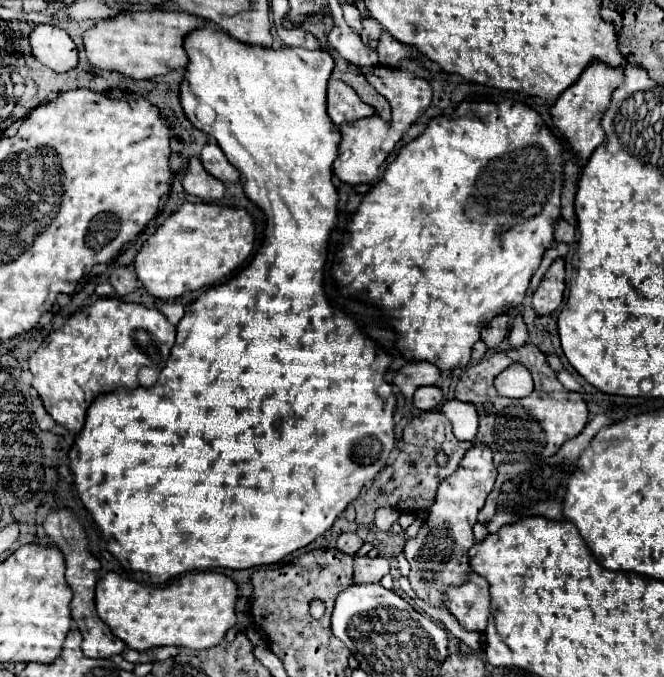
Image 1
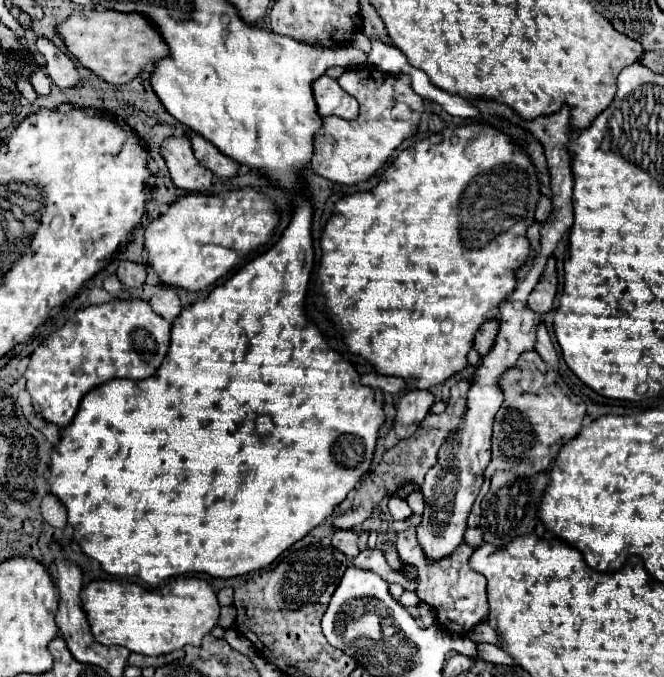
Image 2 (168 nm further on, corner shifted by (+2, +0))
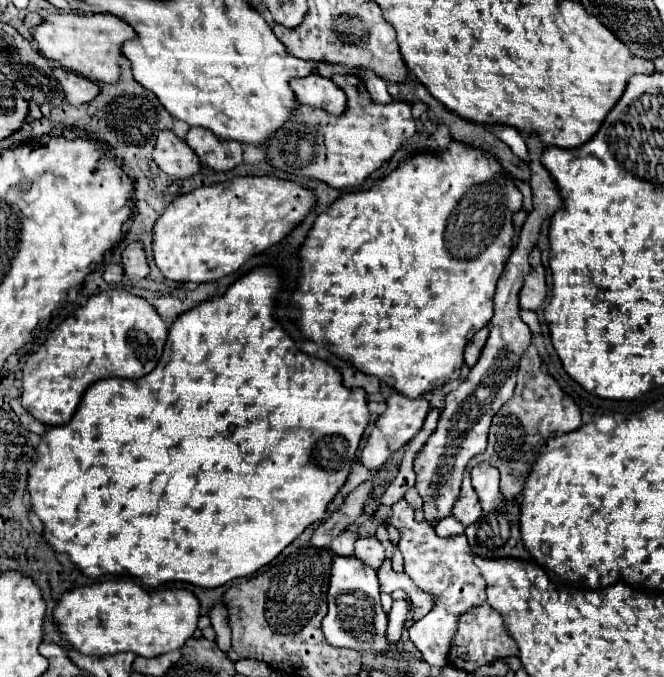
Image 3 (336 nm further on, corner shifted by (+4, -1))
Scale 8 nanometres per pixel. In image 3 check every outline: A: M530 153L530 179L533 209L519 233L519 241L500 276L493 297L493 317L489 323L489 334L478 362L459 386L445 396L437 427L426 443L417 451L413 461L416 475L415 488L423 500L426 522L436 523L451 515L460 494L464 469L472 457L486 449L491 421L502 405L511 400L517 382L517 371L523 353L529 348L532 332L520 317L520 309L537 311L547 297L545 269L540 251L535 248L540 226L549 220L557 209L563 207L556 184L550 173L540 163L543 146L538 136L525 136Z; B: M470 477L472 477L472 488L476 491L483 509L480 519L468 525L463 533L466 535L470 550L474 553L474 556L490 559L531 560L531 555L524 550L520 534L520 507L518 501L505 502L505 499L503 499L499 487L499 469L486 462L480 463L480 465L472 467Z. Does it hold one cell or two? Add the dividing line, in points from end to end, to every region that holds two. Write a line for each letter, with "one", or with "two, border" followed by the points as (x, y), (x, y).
A: two, border (534, 248), (528, 256), (530, 269), (523, 277), (517, 295), (521, 308)
B: one

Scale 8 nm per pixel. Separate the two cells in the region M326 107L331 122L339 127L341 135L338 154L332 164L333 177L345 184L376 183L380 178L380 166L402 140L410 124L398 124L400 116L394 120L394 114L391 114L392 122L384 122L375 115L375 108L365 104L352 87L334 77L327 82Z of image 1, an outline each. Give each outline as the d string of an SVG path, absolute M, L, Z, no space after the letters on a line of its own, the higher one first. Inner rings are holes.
M334 77L327 82L326 107L331 122L337 127L375 115L375 108L365 104L352 87Z
M391 114L392 122L384 122L380 116L373 115L361 120L340 124L341 140L338 146L336 160L332 164L333 177L345 184L374 184L380 178L382 163L393 152L395 146L402 140L410 124L398 124L400 116Z

